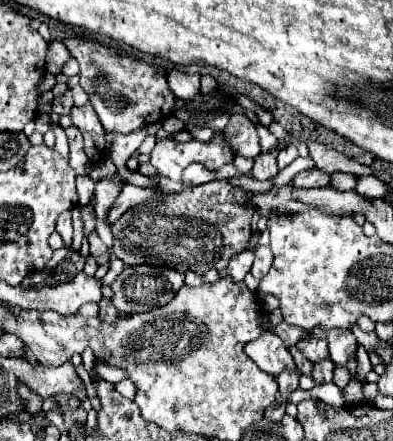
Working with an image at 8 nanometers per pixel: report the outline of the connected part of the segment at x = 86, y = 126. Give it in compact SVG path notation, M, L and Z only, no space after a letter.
M91 104L85 106L73 106L71 110L71 120L73 124L81 130L83 140L85 140L85 154L91 158L91 162L101 160L99 156L103 154L105 148L106 132L95 114L95 110L91 108Z

